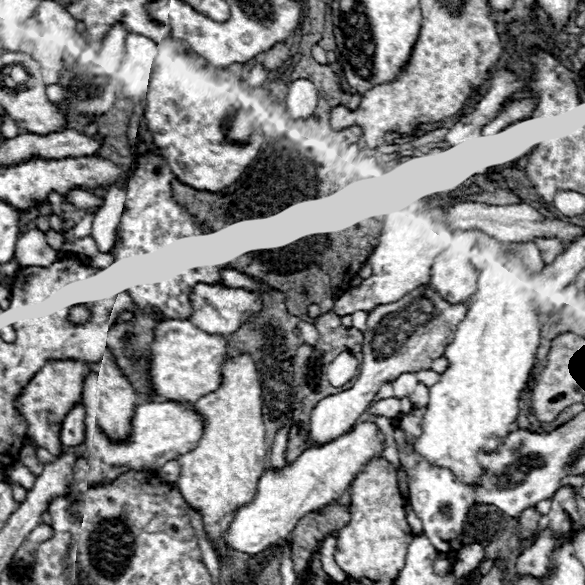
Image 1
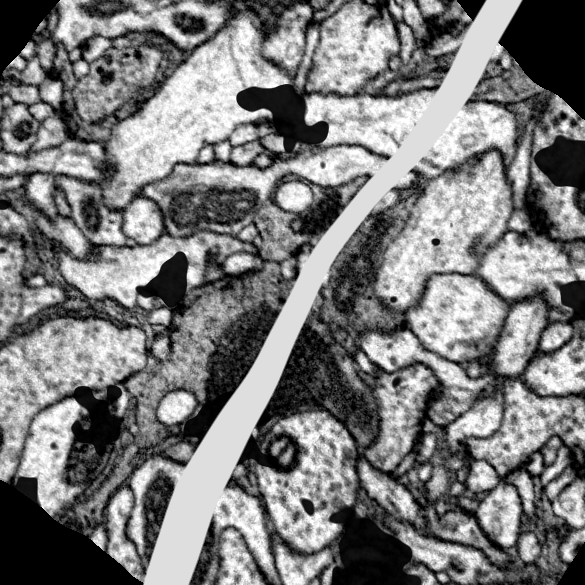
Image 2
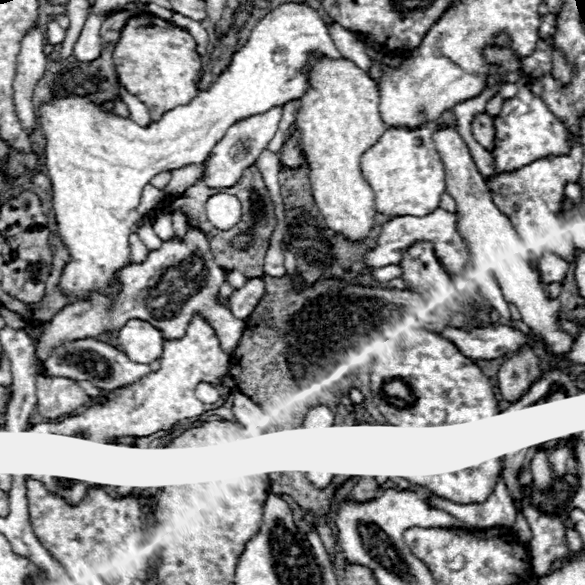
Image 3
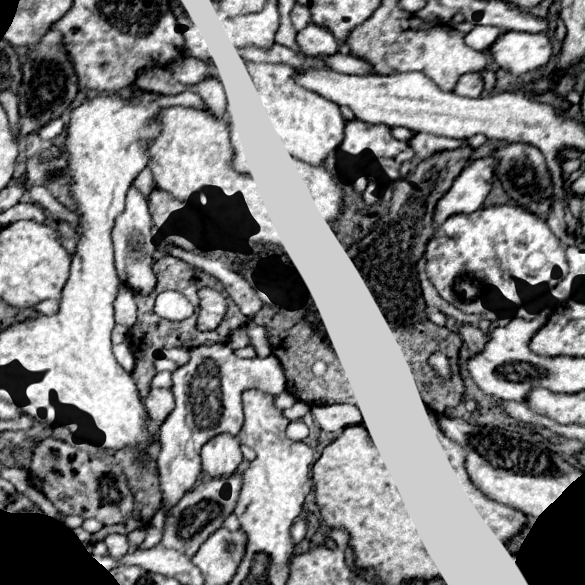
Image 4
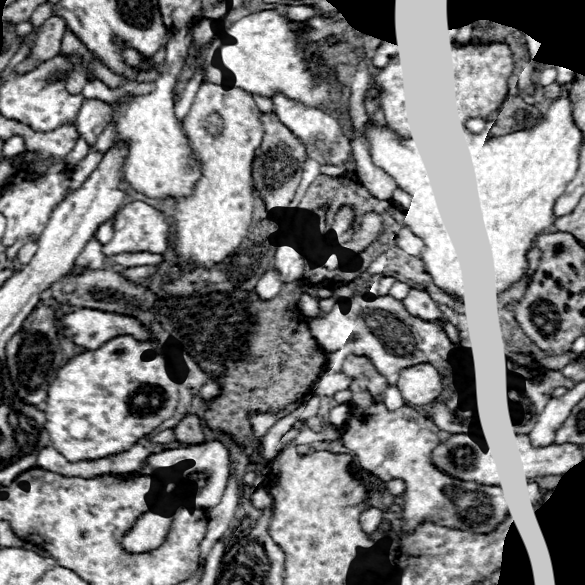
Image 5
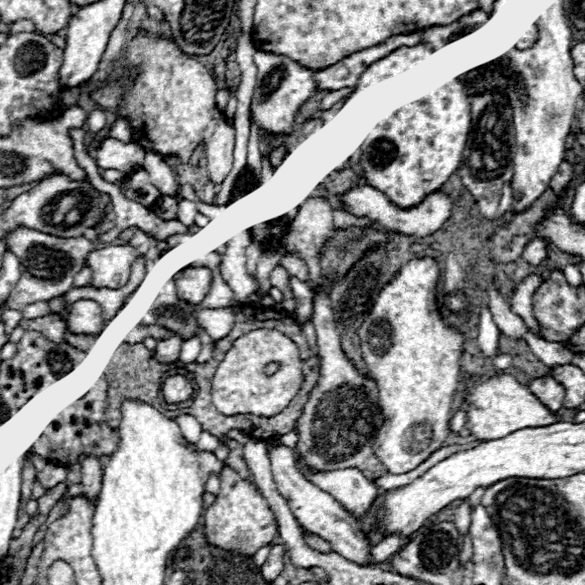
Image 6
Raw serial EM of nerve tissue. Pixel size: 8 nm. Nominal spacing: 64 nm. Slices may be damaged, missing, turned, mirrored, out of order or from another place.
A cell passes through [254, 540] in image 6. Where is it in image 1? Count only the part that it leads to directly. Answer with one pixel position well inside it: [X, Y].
[372, 551]

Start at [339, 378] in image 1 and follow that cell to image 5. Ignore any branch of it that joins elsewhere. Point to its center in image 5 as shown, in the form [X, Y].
[344, 220]

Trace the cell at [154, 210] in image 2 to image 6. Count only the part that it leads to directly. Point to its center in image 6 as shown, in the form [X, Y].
[110, 267]

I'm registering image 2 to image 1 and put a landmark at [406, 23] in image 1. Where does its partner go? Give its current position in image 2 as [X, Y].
[48, 422]

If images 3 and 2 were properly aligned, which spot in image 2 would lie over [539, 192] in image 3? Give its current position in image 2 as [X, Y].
[544, 422]

